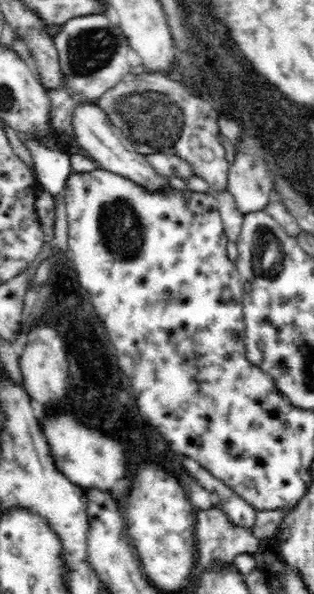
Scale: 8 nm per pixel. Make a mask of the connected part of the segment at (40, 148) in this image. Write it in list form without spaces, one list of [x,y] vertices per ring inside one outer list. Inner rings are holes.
[[[30,136],[23,143],[30,150],[32,164],[34,164],[32,168],[39,187],[50,192],[55,201],[60,197],[60,200],[65,202],[64,185],[66,179],[73,173],[70,150],[48,149]]]

